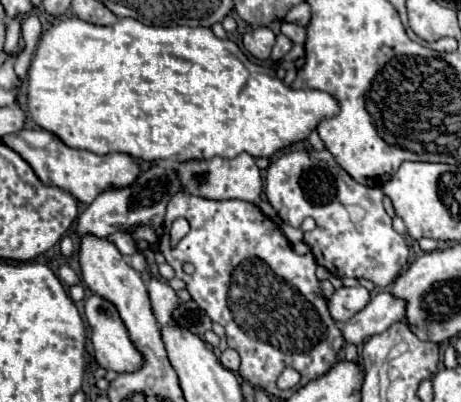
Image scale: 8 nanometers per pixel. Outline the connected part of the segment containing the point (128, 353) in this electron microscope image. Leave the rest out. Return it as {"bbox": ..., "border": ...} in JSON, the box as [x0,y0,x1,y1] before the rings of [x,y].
{"bbox":[85,294,143,374],"border":[[[97,294],[89,296],[85,300],[85,316],[91,326],[91,342],[95,348],[95,360],[101,368],[115,370],[117,374],[121,374],[121,372],[135,372],[135,370],[139,370],[139,366],[143,366],[143,354],[139,354],[139,350],[135,350],[135,344],[131,342],[127,328],[123,326],[123,320],[119,318],[119,312],[115,310],[115,306],[111,302],[107,302],[105,298],[101,298]]]}

